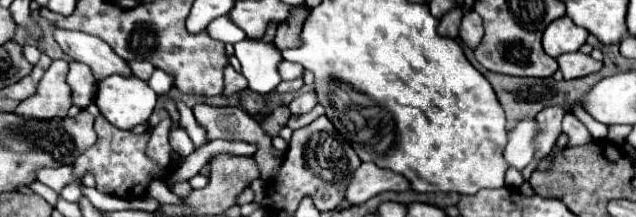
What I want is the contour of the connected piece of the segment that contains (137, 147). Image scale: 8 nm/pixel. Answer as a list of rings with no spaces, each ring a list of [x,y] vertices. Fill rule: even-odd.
[[[97,117],[95,119],[95,131],[97,131],[99,139],[97,139],[97,143],[93,147],[89,147],[75,161],[75,165],[73,165],[75,179],[69,185],[63,187],[63,191],[61,191],[63,199],[77,201],[81,197],[81,181],[83,181],[83,175],[87,172],[95,177],[97,189],[101,193],[107,193],[107,195],[113,195],[113,197],[121,197],[121,199],[143,197],[145,189],[155,179],[165,177],[165,181],[169,181],[171,169],[161,169],[155,161],[151,161],[145,155],[145,147],[147,147],[147,141],[149,141],[147,133],[133,135],[131,131],[121,131],[121,129],[113,127],[105,117]],[[78,169],[82,170],[81,173],[78,173]]]

